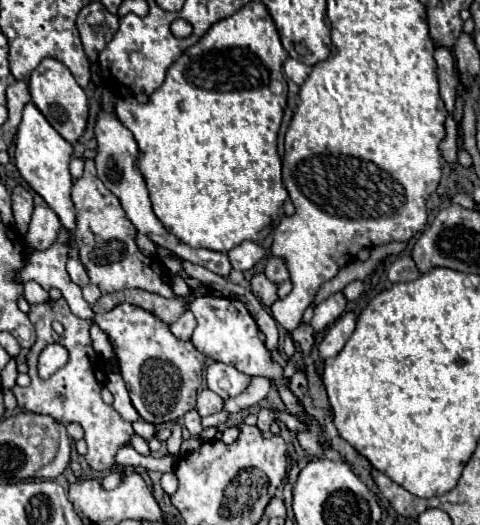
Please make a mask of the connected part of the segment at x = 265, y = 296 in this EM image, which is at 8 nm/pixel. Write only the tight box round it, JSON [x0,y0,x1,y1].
[251,274,277,306]

